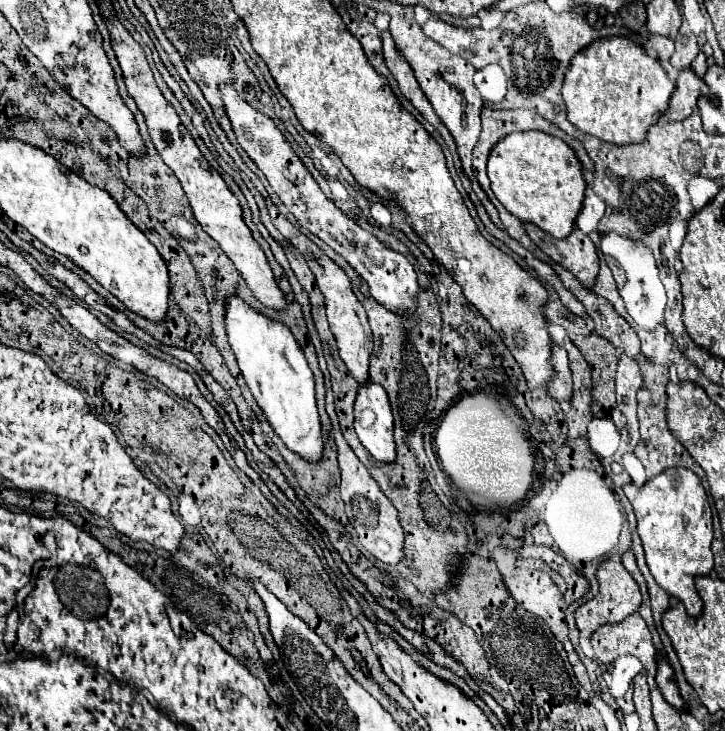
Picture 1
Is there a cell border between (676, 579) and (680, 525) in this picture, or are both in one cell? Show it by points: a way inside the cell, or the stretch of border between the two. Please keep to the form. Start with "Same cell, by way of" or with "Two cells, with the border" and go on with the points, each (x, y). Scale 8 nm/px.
Same cell, by way of (676, 552)

